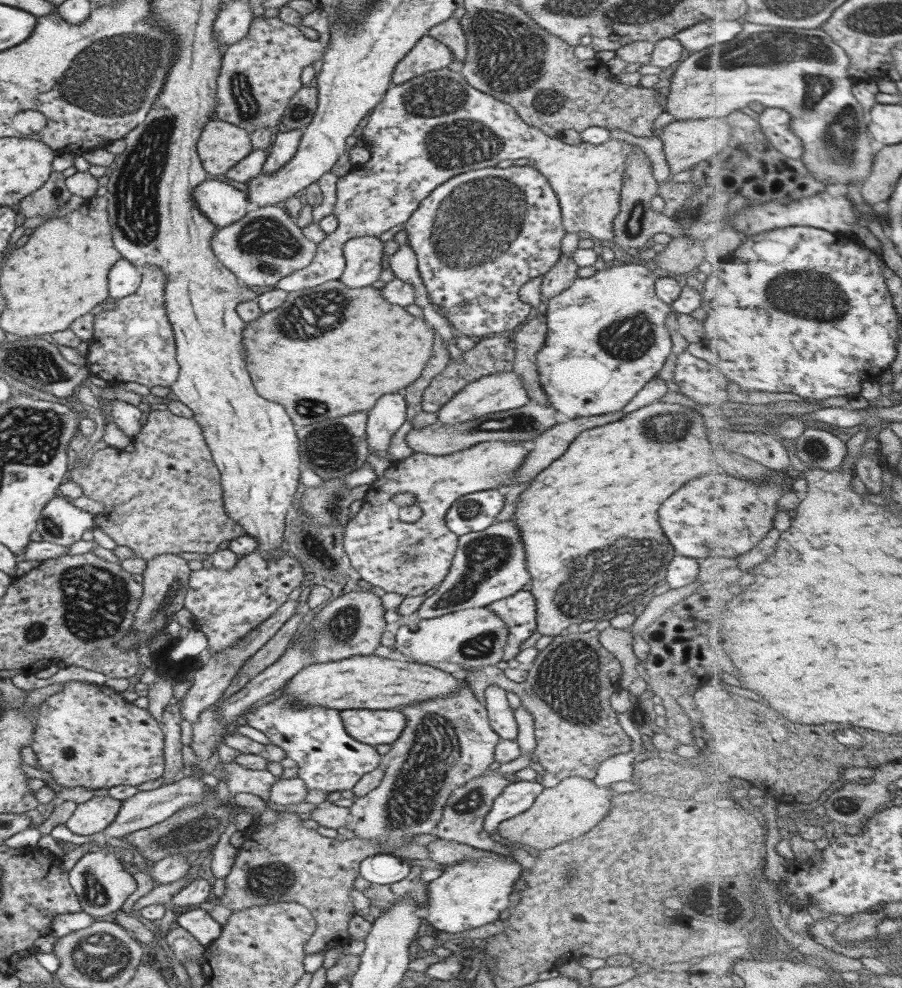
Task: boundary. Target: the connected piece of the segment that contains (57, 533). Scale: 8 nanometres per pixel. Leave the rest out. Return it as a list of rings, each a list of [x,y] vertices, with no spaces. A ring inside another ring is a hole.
[[[58,494],[43,508],[35,530],[43,541],[70,546],[82,538],[87,528],[95,527],[94,517],[94,513],[75,507]]]

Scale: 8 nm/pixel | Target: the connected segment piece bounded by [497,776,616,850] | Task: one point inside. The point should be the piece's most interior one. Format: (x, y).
(576, 805)

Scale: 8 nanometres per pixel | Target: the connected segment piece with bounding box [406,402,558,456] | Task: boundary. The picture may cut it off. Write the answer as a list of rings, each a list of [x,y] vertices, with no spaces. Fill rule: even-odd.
[[[529,402],[520,408],[505,410],[502,414],[496,412],[494,414],[486,414],[468,422],[459,422],[458,424],[440,424],[436,422],[426,428],[412,428],[406,435],[406,442],[414,453],[444,456],[474,446],[479,442],[490,442],[491,440],[502,440],[504,442],[533,440],[555,424],[558,424],[555,409]]]

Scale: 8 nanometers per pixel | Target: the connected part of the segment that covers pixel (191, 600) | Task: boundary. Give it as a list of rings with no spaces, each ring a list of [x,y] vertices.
[[[285,550],[273,552],[271,558],[254,551],[238,559],[228,571],[213,566],[191,571],[184,606],[193,614],[195,627],[205,633],[210,656],[215,657],[271,617],[287,601],[290,592],[300,586],[305,575],[300,561]]]

